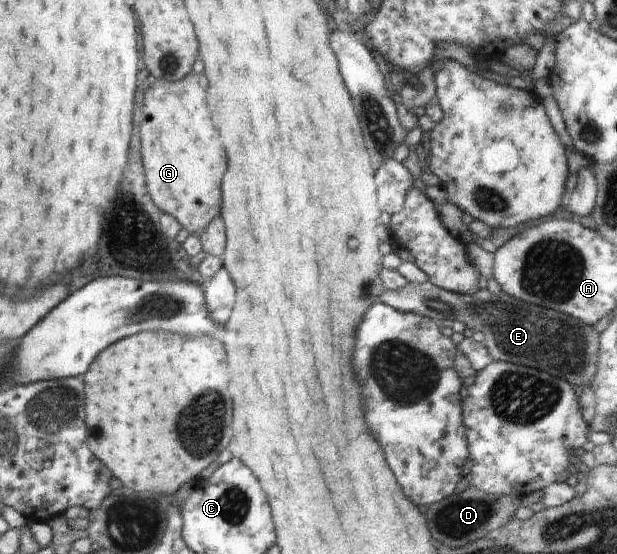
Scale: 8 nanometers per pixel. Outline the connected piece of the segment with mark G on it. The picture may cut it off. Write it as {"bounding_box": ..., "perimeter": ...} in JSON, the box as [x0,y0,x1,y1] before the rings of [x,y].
{"bounding_box":[138,72,228,234],"perimeter":[[[194,72],[178,82],[155,79],[154,84],[146,89],[141,116],[138,119],[141,156],[148,194],[158,209],[176,218],[182,229],[190,234],[204,232],[218,214],[222,216],[220,184],[224,182],[222,178],[228,172],[224,144],[204,104],[204,88],[206,88],[204,74],[194,74]]]}

